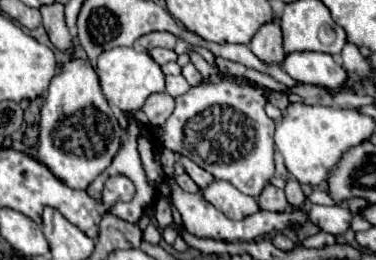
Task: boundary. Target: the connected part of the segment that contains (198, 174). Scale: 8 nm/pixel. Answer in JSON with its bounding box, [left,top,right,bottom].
[179,155,215,187]

